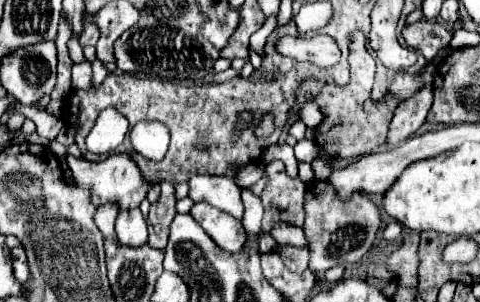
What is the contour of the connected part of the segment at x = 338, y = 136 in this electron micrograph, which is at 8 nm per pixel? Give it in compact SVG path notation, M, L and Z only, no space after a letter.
M359 30L351 34L347 60L351 68L349 86L343 86L343 88L323 86L321 94L315 98L315 102L321 106L321 112L325 114L325 120L317 128L315 140L333 158L351 158L359 154L377 152L377 148L385 142L389 116L393 114L393 108L399 104L399 100L393 100L393 98L387 98L385 102L371 102L375 68L369 68L369 64L375 64L375 62L369 58L369 50L365 48L365 36Z

